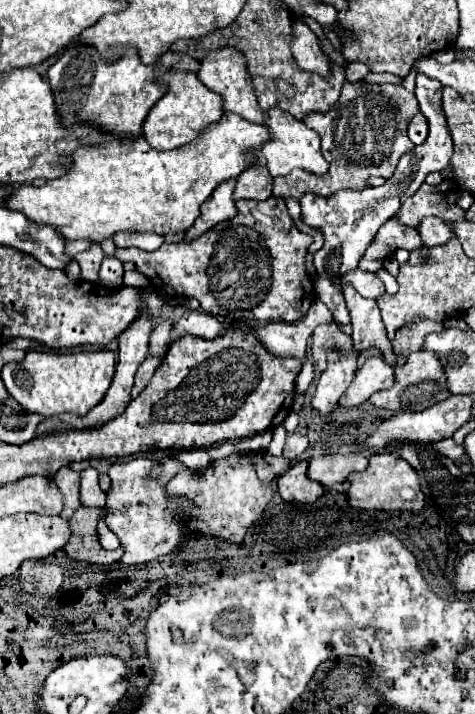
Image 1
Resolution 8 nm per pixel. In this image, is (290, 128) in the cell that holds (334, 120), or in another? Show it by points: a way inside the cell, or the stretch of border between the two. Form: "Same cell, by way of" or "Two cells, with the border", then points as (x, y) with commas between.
Two cells, with the border (329, 162), (324, 158), (324, 155), (322, 154), (320, 135), (315, 130), (308, 128), (308, 126), (306, 126), (303, 121)

